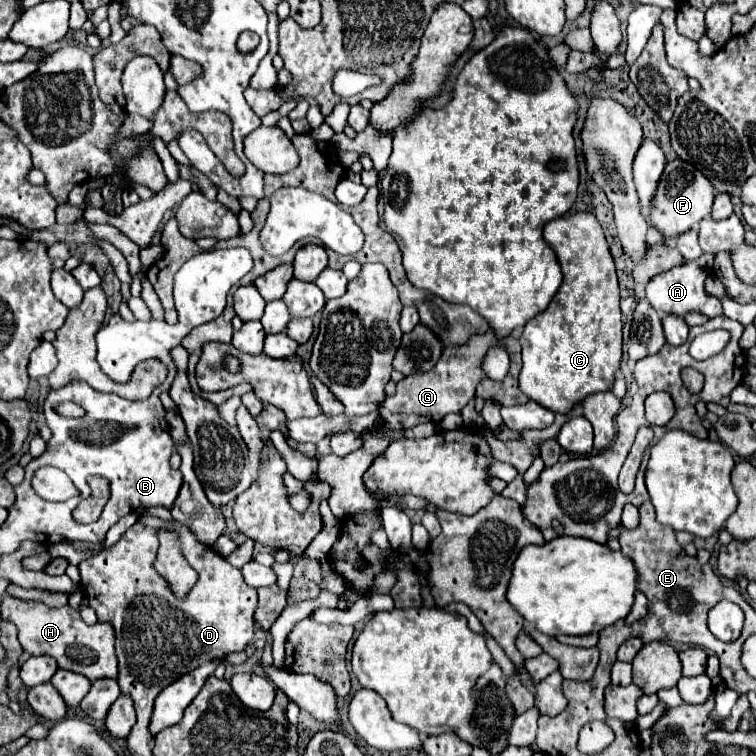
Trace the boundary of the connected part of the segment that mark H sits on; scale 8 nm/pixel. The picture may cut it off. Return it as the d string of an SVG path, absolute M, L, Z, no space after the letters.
M5 595L1 605L1 617L17 627L17 637L25 653L29 655L49 655L57 661L61 669L69 669L85 675L89 681L103 677L117 677L117 657L115 657L115 633L109 623L87 625L79 611L71 605L61 609L51 609L41 601L21 601Z

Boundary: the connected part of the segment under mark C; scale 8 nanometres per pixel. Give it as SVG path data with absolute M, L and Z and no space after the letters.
M571 213L561 219L553 219L543 227L545 241L553 247L559 265L563 269L563 283L545 311L541 311L533 321L523 327L521 347L523 347L523 367L519 375L521 391L553 413L571 413L587 395L611 391L615 383L615 373L621 367L621 337L623 321L619 309L619 283L615 275L613 257L605 241L603 229L593 213Z

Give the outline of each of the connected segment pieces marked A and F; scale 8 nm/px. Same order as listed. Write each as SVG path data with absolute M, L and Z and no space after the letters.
M707 253L707 255L699 257L697 261L687 261L683 267L675 267L671 271L655 275L645 287L649 303L653 305L655 311L677 315L677 317L683 317L689 311L699 311L699 313L705 313L707 317L723 315L721 301L717 297L705 295L705 279L711 273L711 267L713 267L713 255Z
M675 159L675 161L667 163L667 167L663 171L657 195L653 199L653 209L647 213L647 217L653 223L653 227L661 231L661 235L677 237L677 235L697 227L699 221L711 213L713 199L715 199L713 183L697 167L689 165L683 159Z

